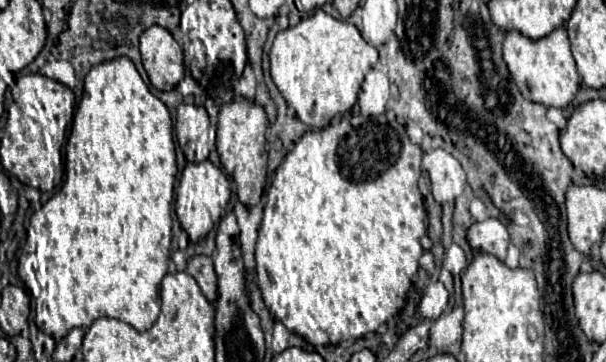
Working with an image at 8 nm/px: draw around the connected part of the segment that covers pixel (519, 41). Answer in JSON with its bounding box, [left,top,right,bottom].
[503,28,581,108]

